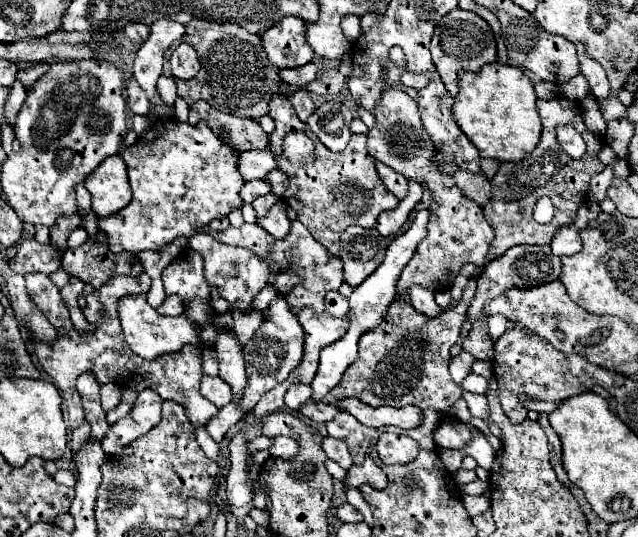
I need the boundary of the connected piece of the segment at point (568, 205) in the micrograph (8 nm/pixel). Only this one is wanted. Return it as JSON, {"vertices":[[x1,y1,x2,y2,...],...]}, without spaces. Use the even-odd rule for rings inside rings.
{"vertices":[[559,96,553,100,537,100,537,110,543,120,543,134,537,148,529,154,529,158,521,162,503,162,497,170,497,174,491,178,491,202,483,206,487,222,495,230,495,240,491,246,491,256,501,256,507,248,515,244,549,244,553,240,553,234,569,226,575,220,577,208,585,202,589,180,593,174,599,174,605,164,597,160,597,152,603,146,603,140,595,134,591,134,581,118,581,108,577,102],[557,124,571,124,585,140,587,152,581,160,571,160,559,146,555,138,555,126],[541,196,549,196,555,206,555,216,549,224,537,224,533,220,533,208]]}

